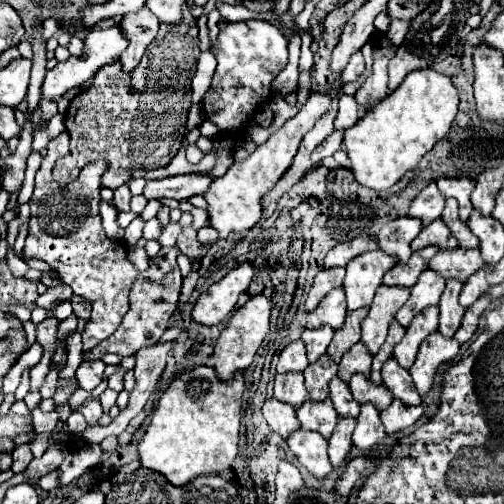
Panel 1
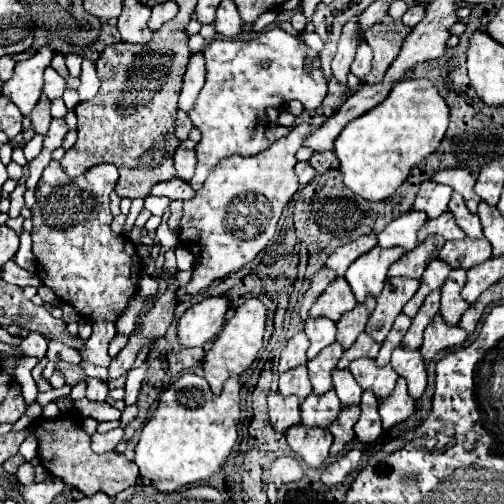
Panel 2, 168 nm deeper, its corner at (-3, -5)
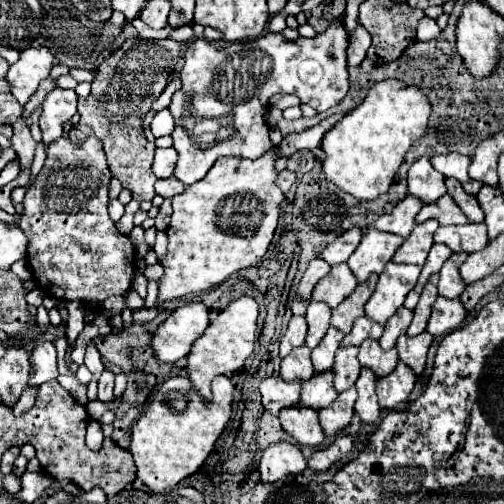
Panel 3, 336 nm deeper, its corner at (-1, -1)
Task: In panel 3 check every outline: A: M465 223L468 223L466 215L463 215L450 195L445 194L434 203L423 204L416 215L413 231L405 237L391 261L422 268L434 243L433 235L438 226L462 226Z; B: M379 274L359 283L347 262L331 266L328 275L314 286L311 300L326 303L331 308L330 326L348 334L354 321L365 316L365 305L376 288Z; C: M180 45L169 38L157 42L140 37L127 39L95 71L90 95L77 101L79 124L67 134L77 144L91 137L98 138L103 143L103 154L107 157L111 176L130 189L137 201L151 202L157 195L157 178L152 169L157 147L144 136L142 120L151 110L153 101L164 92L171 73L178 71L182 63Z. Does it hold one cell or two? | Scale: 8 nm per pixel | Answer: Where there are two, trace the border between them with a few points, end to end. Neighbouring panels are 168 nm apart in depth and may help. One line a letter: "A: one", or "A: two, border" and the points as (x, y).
A: two, border (415, 224), (432, 218), (439, 225)
B: two, border (358, 282), (351, 292), (331, 309)
C: one

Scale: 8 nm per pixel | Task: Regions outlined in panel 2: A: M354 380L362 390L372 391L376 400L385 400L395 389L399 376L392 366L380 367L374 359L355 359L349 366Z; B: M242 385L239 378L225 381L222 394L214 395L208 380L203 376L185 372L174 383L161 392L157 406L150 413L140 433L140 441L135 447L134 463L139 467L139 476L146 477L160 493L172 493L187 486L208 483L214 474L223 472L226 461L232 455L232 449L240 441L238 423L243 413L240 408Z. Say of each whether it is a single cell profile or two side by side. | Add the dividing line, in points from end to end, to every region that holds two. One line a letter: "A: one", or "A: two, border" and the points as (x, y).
A: one
B: one

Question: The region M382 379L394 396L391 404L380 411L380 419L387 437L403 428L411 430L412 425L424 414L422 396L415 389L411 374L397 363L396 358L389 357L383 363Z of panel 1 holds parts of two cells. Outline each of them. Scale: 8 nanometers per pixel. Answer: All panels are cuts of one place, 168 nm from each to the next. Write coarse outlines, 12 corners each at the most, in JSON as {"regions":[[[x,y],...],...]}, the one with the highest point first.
{"regions":[[[389,357],[382,367],[383,383],[406,406],[420,406],[408,370]],[[398,398],[380,411],[387,437],[422,417],[424,406]]]}

